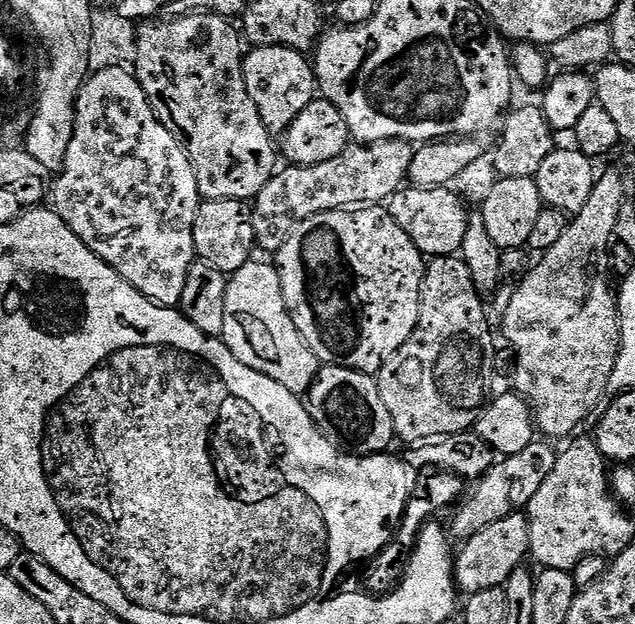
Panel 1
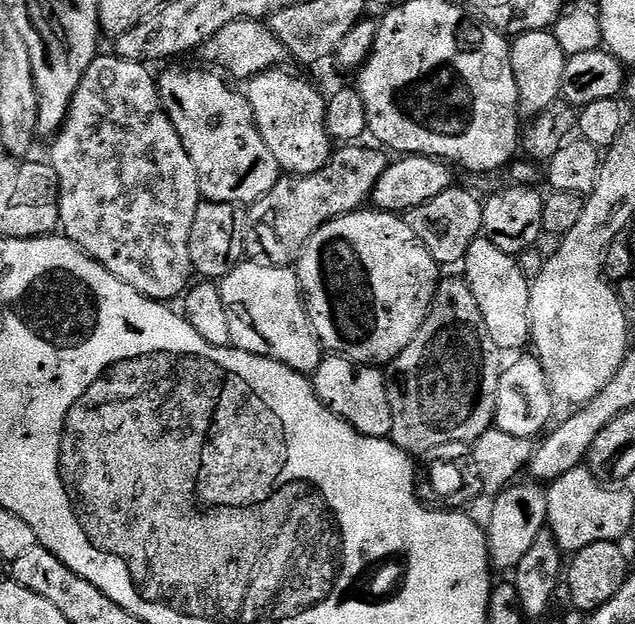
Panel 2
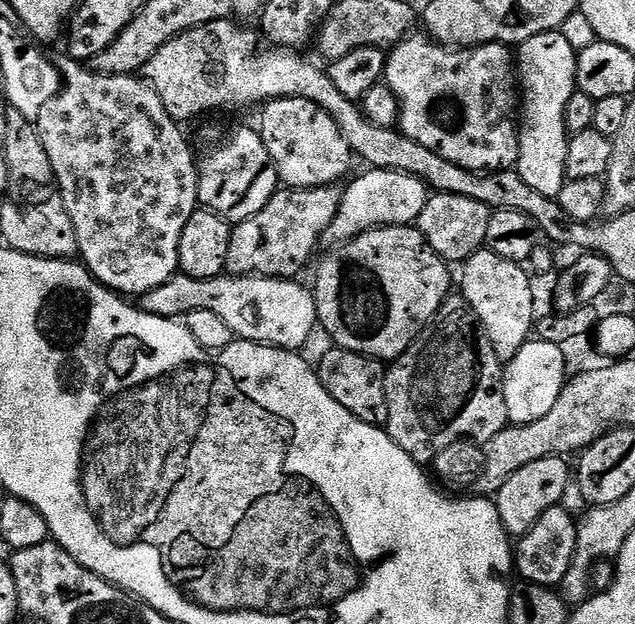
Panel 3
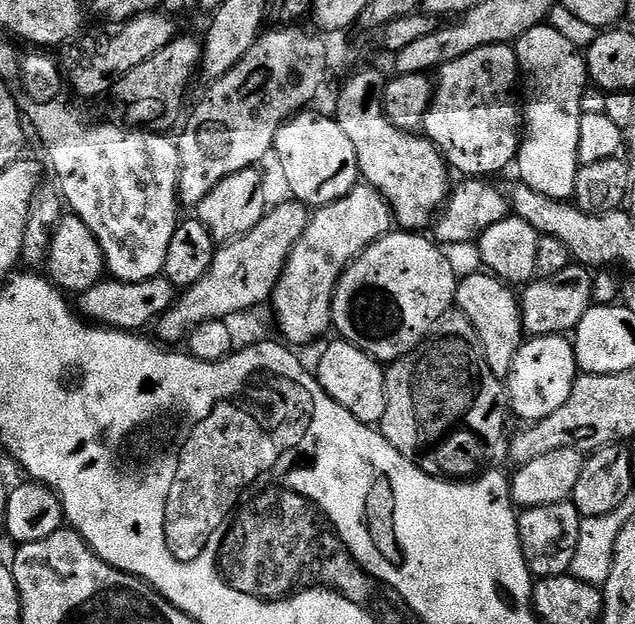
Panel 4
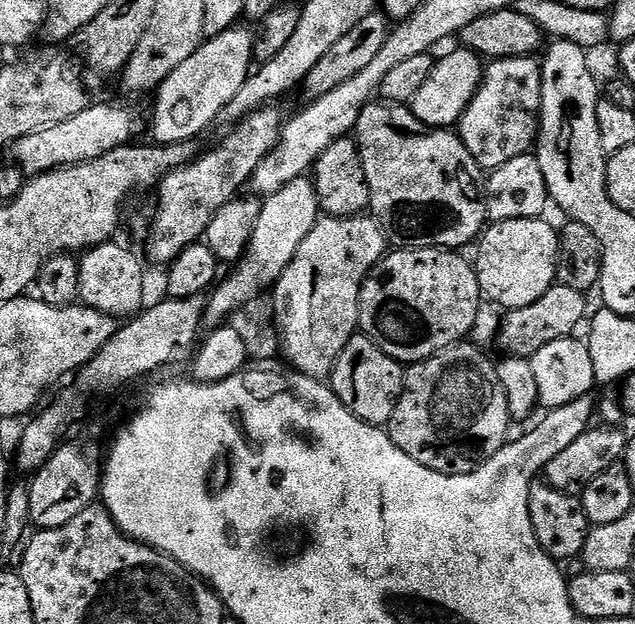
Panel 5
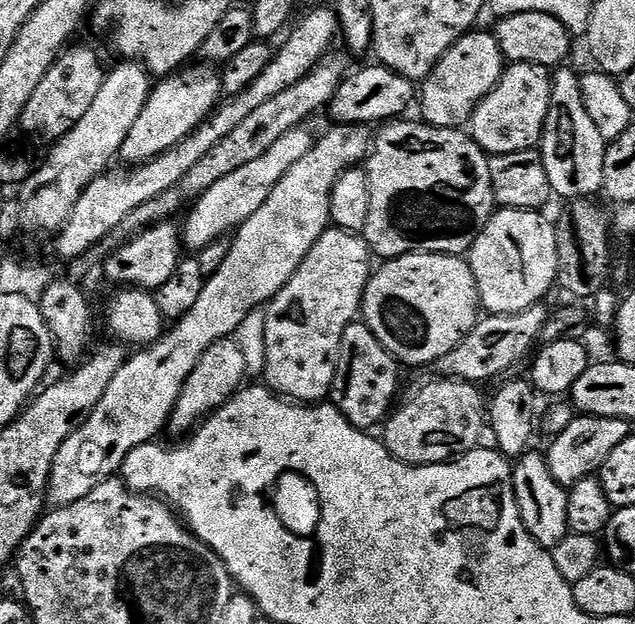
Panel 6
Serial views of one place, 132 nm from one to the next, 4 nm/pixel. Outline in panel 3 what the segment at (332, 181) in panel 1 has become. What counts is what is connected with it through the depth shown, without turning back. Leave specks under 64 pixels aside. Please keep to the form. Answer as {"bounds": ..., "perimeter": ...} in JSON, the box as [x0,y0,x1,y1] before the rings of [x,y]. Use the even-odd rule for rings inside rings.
{"bounds":[226,184,340,280],"perimeter":[[[334,184],[321,188],[281,187],[254,218],[246,218],[233,227],[230,254],[226,254],[227,271],[233,276],[273,276],[279,280],[299,277],[299,272],[313,263],[326,226],[338,214],[340,193]]]}

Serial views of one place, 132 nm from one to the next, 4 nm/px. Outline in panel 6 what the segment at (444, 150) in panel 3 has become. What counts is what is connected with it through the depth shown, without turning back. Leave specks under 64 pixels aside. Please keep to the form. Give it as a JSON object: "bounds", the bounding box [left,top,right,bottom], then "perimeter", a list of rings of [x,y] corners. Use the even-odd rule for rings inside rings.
{"bounds":[466,63,552,157],"perimeter":[[[509,63],[502,78],[472,111],[466,128],[475,144],[489,157],[535,149],[544,139],[544,127],[552,105],[552,77],[549,69],[537,64]]]}

